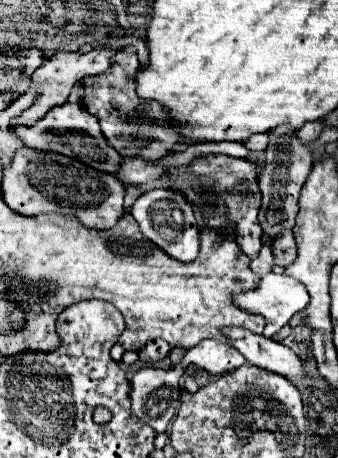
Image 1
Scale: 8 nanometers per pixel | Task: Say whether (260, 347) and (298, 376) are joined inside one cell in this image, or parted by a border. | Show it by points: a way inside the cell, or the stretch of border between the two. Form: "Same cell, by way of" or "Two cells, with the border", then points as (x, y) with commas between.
Same cell, by way of (283, 353)

